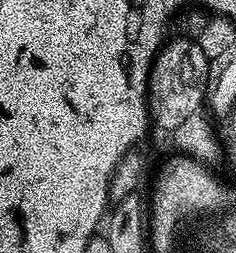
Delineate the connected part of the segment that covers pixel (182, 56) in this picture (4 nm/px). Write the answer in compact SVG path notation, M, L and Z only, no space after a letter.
M166 40L162 44L152 62L151 70L148 72L147 84L147 108L149 121L158 120L158 125L176 126L182 122L196 106L205 104L211 81L208 79L208 58L210 54L202 56L202 52L190 42L190 40Z

